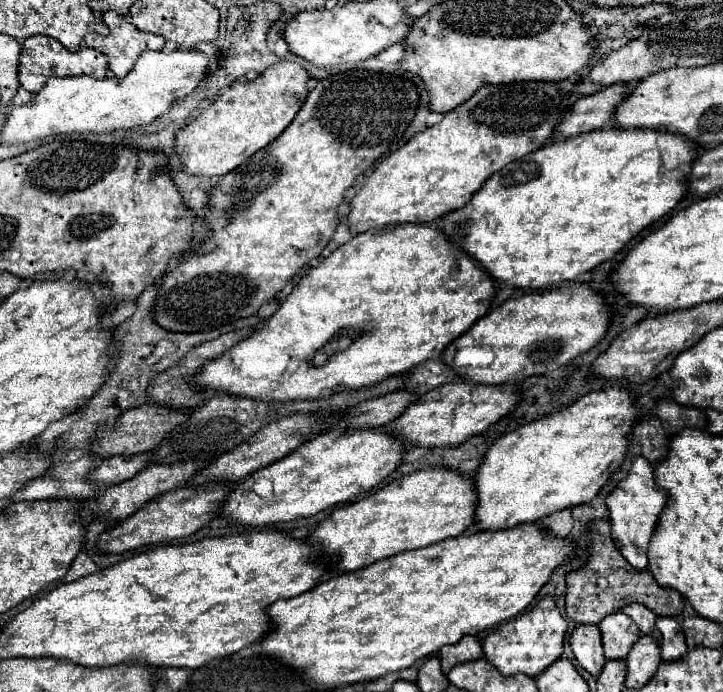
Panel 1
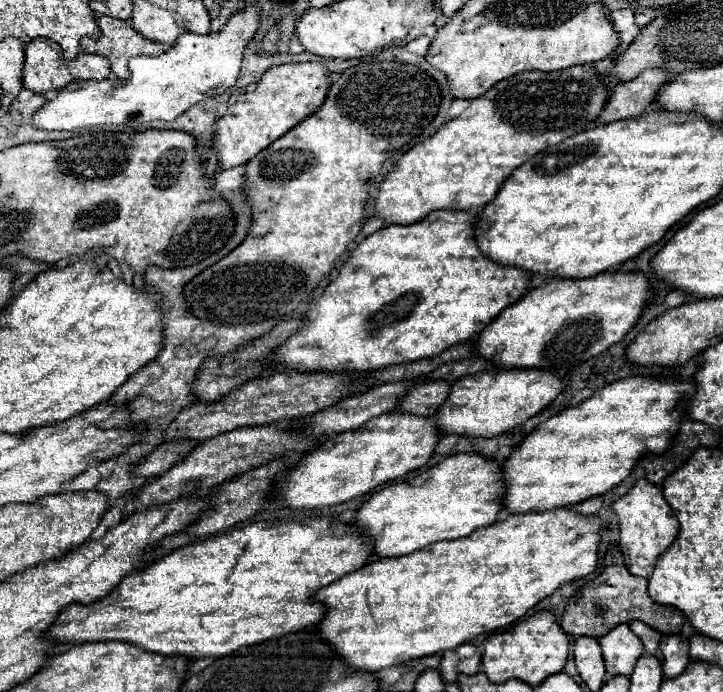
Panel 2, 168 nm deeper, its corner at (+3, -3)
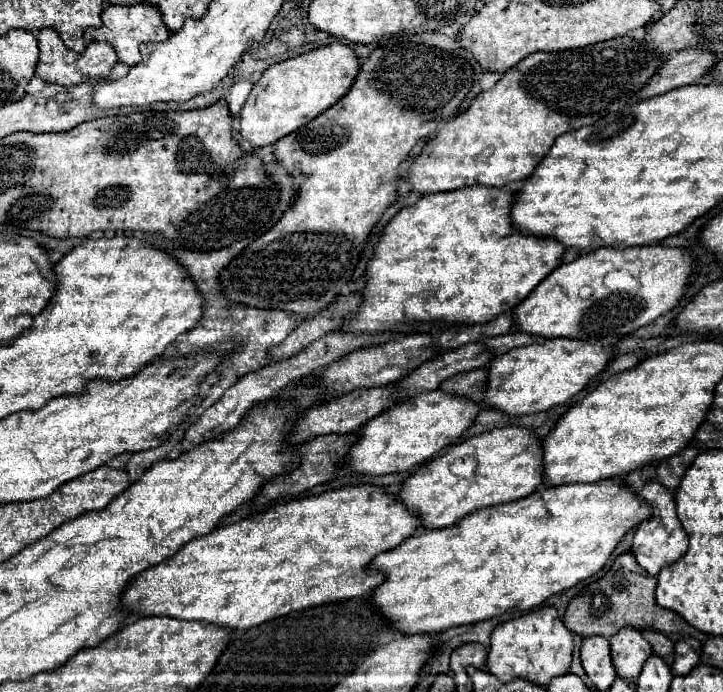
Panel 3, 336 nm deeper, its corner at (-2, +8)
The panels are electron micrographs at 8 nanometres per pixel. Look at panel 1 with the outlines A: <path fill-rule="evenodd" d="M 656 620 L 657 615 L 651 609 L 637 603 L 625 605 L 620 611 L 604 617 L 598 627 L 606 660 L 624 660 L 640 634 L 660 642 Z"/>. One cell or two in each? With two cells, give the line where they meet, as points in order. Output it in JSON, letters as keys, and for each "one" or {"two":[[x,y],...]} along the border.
{"A":{"two":[[620,610],[636,625],[640,633]]}}

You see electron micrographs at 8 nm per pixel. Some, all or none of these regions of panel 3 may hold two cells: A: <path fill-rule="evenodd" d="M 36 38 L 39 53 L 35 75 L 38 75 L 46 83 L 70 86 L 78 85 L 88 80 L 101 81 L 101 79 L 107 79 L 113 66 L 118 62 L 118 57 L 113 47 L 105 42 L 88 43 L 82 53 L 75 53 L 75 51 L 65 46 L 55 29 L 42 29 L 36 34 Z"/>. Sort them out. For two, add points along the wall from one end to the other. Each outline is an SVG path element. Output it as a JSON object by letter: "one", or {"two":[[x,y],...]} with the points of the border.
{"A":"one"}

